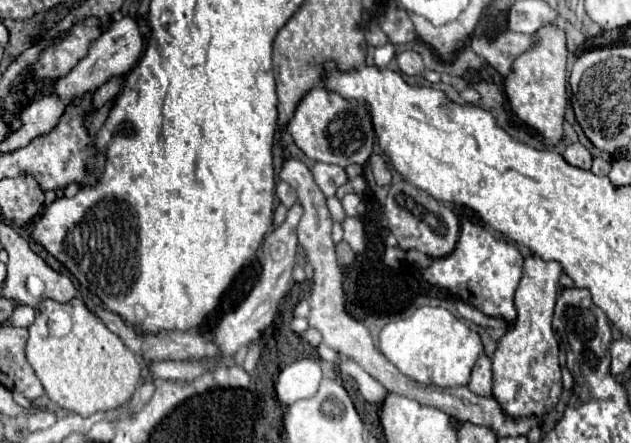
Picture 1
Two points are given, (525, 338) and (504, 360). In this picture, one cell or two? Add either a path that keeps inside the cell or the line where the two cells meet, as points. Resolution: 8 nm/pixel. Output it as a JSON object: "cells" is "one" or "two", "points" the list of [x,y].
{"cells":"one","points":[[505,348]]}

